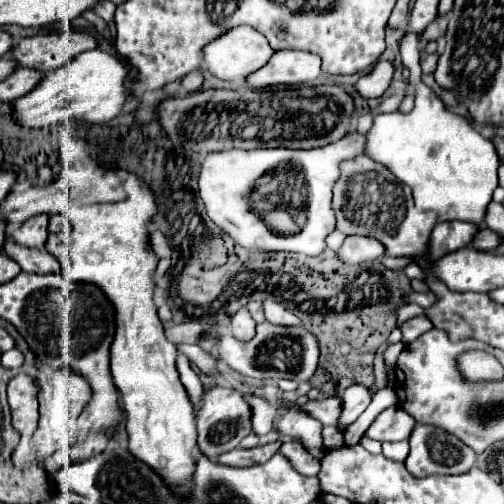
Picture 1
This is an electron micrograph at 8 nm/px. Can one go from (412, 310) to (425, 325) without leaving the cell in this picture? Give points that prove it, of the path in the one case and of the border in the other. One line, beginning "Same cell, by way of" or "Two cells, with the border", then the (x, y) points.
Two cells, with the border (399, 327), (400, 324), (404, 324), (404, 322), (406, 322), (406, 320), (410, 320), (410, 318), (426, 315)

